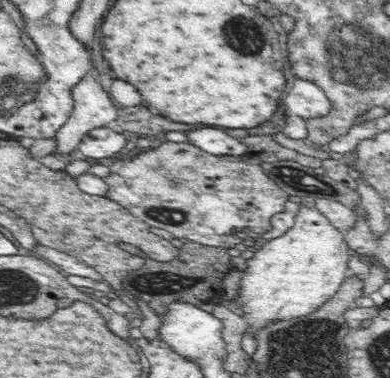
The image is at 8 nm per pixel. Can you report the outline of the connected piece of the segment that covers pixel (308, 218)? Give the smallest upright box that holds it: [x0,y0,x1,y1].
[234,206,352,357]

